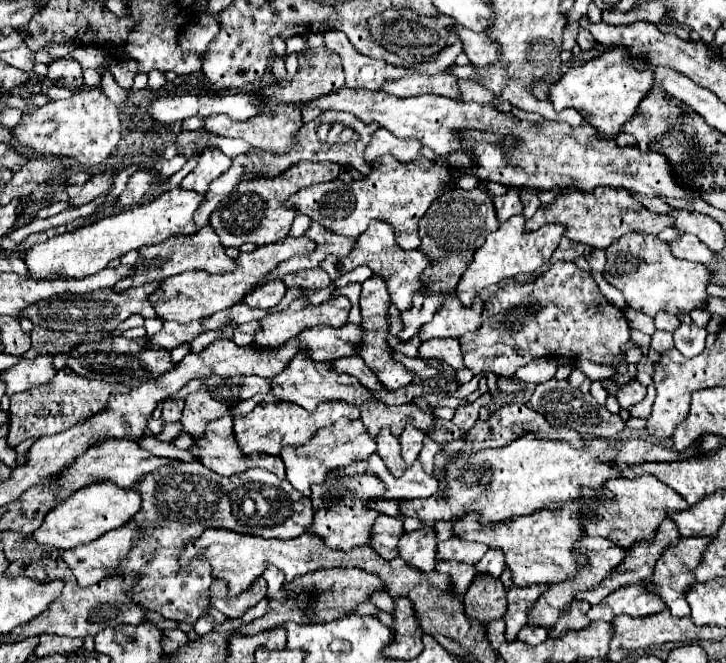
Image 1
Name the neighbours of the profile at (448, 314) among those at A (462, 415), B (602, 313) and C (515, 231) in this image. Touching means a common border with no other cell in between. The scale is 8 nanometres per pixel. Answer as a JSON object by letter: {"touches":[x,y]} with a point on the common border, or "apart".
{"A":"apart","B":{"touches":[473,331]},"C":{"touches":[462,303]}}

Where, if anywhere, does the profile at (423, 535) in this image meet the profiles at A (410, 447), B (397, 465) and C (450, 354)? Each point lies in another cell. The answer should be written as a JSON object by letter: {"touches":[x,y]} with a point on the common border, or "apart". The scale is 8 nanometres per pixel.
{"A":"apart","B":"apart","C":"apart"}

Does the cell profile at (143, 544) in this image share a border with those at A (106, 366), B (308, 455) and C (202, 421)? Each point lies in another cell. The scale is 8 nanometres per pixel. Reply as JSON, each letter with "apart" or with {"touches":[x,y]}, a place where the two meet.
{"A":"apart","B":{"touches":[296,489]},"C":"apart"}

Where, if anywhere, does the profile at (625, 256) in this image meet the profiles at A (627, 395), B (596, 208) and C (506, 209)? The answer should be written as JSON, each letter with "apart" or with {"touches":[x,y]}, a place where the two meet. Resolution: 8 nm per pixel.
{"A":"apart","B":{"touches":[630,232]},"C":"apart"}

